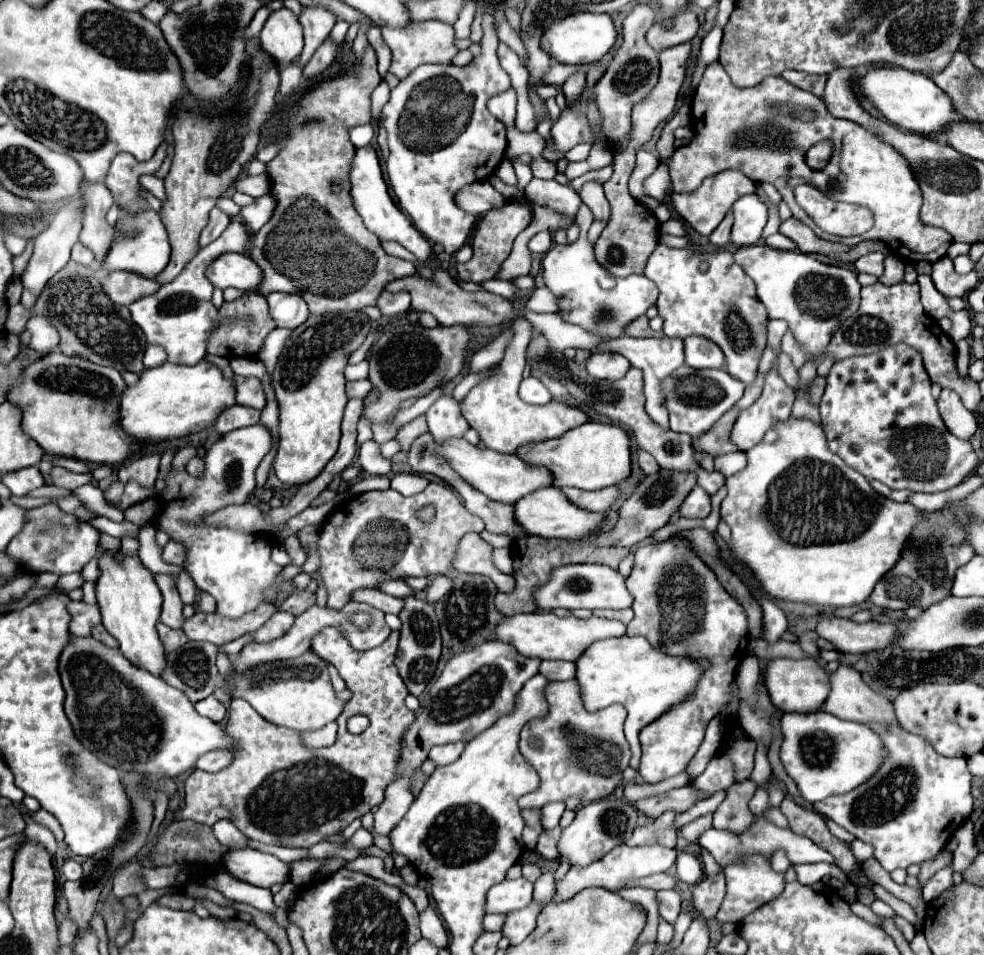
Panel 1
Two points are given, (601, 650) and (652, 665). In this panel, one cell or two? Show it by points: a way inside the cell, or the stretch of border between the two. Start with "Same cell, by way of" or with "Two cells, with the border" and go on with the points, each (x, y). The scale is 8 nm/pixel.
Same cell, by way of (648, 665)

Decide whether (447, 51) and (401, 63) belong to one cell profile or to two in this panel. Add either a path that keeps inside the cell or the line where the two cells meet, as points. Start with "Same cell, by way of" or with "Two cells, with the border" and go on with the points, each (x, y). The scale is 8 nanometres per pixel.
Same cell, by way of (415, 50)

